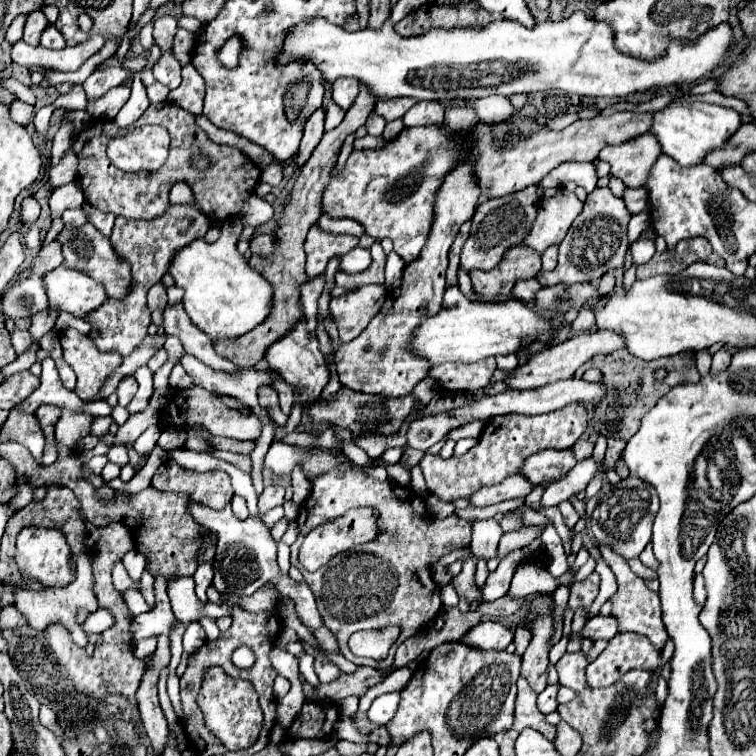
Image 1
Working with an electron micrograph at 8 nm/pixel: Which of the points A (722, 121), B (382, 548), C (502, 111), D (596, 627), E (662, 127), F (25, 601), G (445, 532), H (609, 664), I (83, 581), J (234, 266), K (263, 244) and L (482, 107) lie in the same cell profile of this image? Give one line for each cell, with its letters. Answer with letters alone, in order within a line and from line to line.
A E
B G
C L
D
F I
H
J
K

